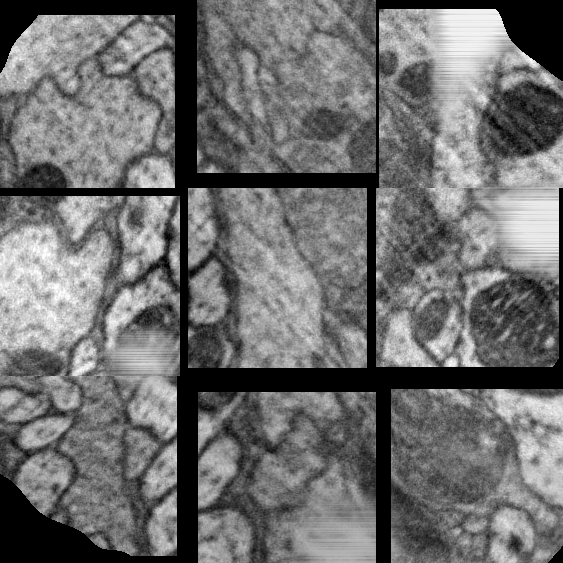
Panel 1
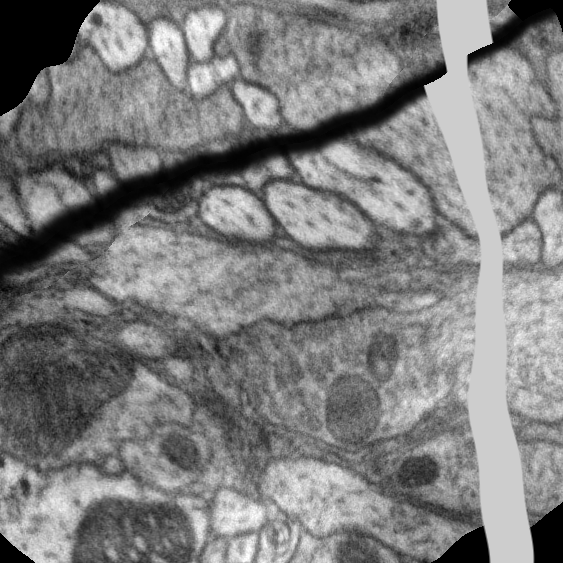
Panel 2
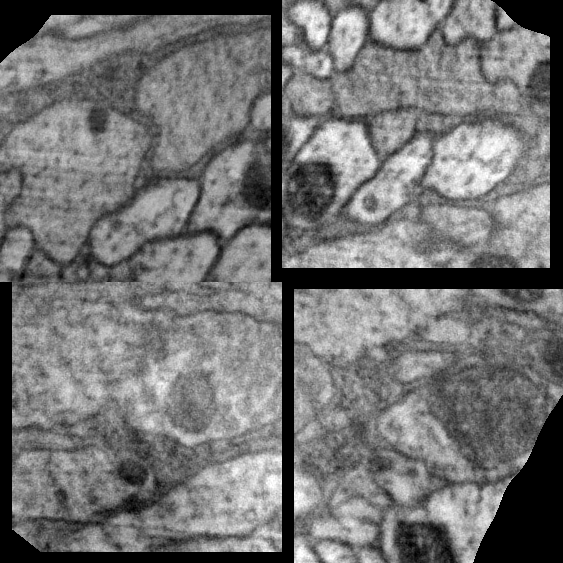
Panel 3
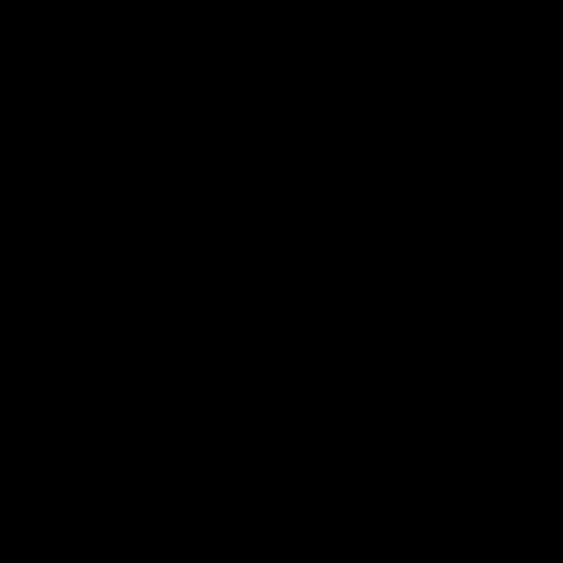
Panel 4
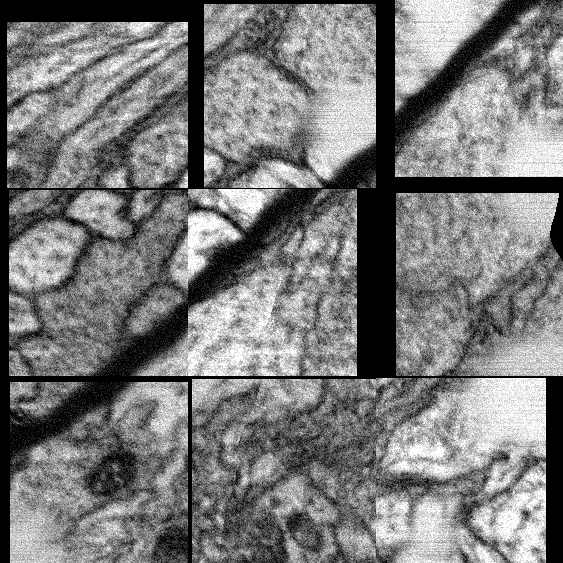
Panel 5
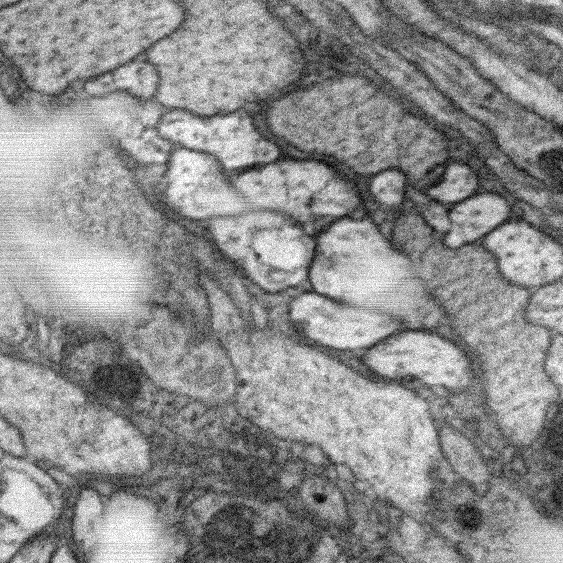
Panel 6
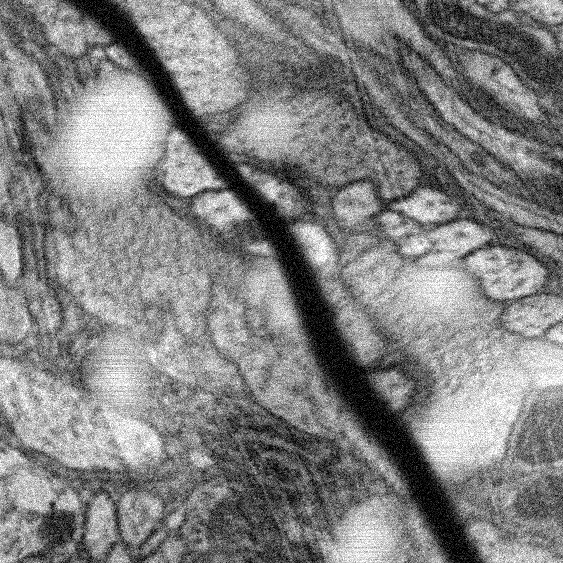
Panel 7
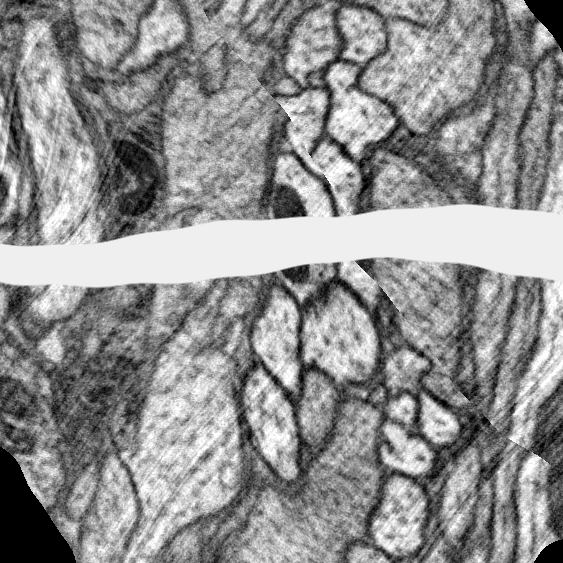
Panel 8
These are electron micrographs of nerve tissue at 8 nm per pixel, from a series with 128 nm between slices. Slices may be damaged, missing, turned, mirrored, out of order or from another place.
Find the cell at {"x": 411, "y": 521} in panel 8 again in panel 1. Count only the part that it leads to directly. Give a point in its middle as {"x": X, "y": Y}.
{"x": 45, "y": 474}

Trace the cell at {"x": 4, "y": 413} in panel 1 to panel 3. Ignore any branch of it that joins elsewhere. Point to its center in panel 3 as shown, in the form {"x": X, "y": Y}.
{"x": 308, "y": 14}

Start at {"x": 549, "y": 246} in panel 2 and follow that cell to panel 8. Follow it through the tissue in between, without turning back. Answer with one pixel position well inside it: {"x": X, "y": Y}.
{"x": 365, "y": 39}

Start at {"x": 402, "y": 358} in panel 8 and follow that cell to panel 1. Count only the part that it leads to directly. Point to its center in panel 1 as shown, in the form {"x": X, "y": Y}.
{"x": 84, "y": 362}

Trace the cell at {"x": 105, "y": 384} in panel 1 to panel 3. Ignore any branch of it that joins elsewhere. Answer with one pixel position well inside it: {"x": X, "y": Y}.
{"x": 439, "y": 76}

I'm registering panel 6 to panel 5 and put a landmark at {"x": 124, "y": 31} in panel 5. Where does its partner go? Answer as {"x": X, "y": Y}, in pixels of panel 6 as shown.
{"x": 463, "y": 21}

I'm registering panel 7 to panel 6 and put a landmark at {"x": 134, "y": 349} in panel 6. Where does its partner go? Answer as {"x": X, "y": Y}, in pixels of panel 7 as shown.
{"x": 129, "y": 333}

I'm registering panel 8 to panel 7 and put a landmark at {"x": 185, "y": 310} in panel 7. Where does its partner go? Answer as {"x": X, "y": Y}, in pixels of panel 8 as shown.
{"x": 219, "y": 205}

